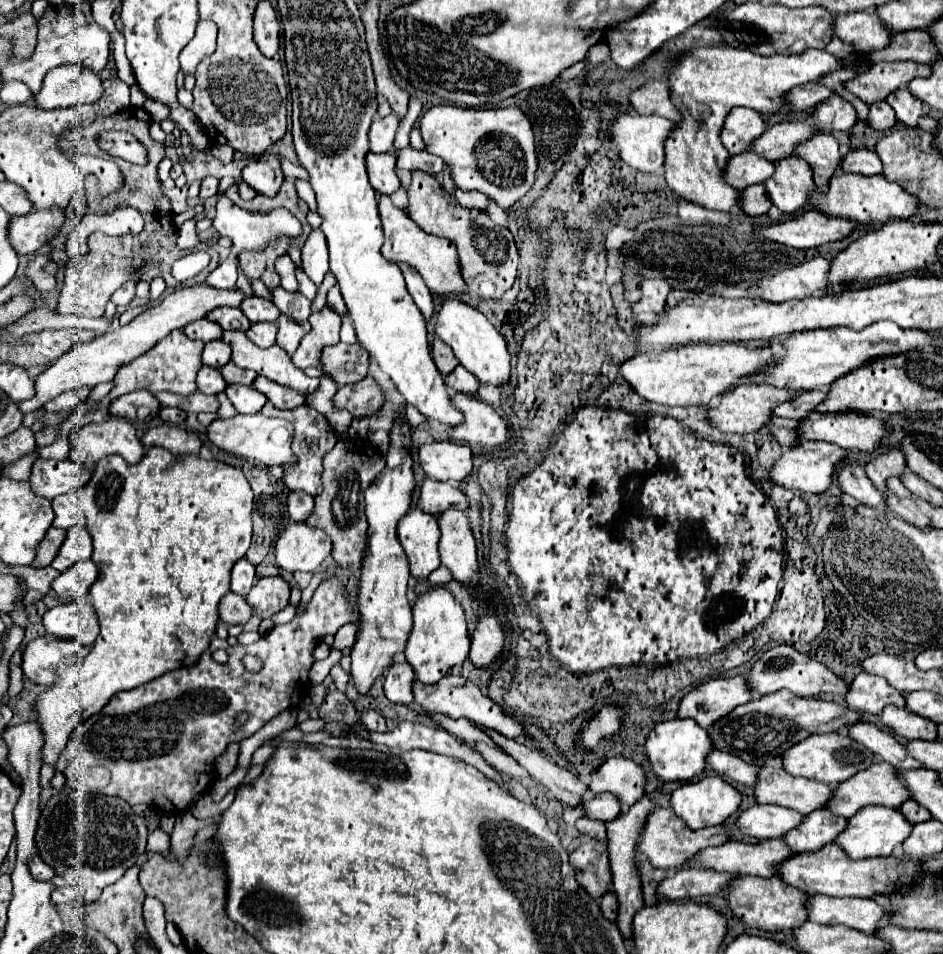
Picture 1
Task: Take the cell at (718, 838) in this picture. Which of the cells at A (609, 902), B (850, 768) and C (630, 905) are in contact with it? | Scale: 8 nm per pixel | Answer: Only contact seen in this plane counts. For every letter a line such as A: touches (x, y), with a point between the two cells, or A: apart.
A: apart
B: apart
C: touches (640, 830)

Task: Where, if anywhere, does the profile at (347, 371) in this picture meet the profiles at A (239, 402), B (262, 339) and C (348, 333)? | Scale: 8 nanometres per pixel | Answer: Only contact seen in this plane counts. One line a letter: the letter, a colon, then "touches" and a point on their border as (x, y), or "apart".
A: apart
B: apart
C: touches (348, 342)

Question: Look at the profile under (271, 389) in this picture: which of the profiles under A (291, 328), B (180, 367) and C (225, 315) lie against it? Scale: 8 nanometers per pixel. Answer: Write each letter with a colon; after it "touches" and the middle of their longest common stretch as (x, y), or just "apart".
A: apart
B: apart
C: apart

